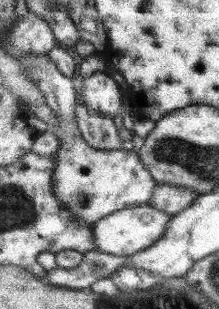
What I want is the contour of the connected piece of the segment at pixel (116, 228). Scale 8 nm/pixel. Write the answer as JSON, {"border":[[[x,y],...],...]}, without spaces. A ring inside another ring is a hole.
{"border":[[[148,204],[140,206],[130,206],[129,208],[116,211],[107,217],[104,217],[94,225],[94,239],[96,240],[96,250],[101,253],[110,253],[111,255],[135,255],[144,249],[150,248],[157,243],[169,227],[169,220],[173,215],[164,211],[159,211]]]}

